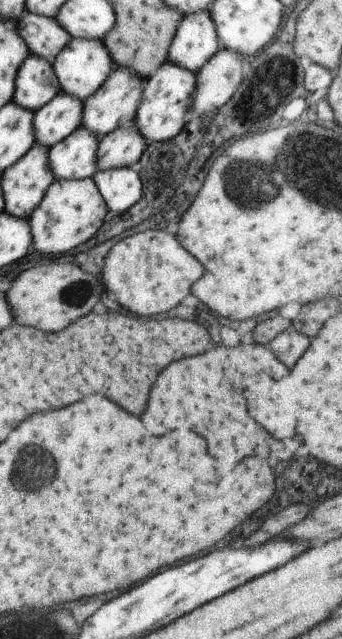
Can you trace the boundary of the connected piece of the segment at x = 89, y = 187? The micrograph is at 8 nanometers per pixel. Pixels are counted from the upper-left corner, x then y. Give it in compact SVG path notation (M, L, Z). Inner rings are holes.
M92 177L57 179L49 185L43 200L28 218L33 237L32 248L43 254L65 254L95 236L108 213L105 199Z

